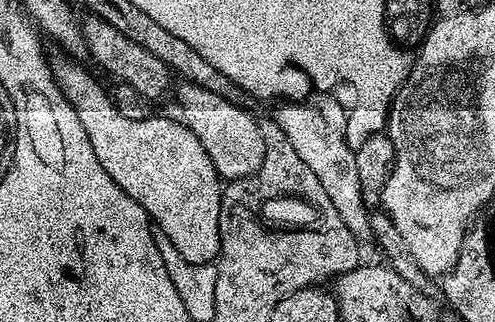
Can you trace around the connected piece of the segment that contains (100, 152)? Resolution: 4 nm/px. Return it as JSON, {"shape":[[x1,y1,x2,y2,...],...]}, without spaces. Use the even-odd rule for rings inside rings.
{"shape":[[59,56,51,62,51,72,59,90,69,100,73,112,77,112,77,120,81,120,81,128,89,136,89,144,93,144,93,152,97,160,101,160,101,168,117,180,117,184,145,212,151,215,151,221,169,240,173,240,173,248,181,252,185,260,193,264,214,263,219,256,221,248,221,236,219,235,219,213,221,212,221,200,223,192,221,179,218,172,213,168,213,160,209,160,209,152,201,148,201,140,193,136,188,126,182,121,171,118,158,118,152,116,145,120,129,120,129,116,121,116,117,112,115,101,110,93,104,90,101,83,90,74,76,59,70,56]]}

